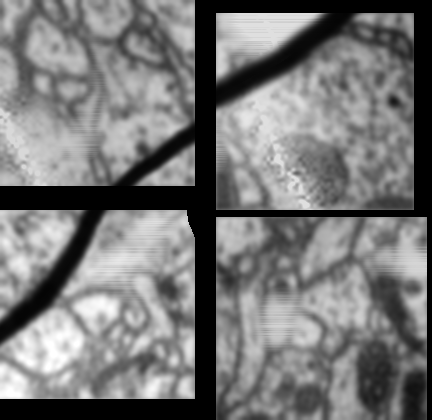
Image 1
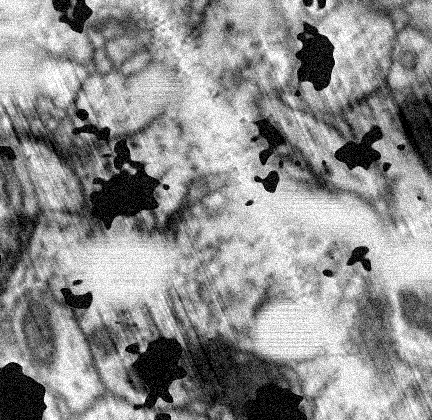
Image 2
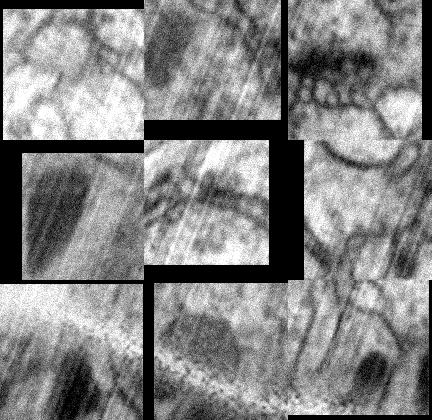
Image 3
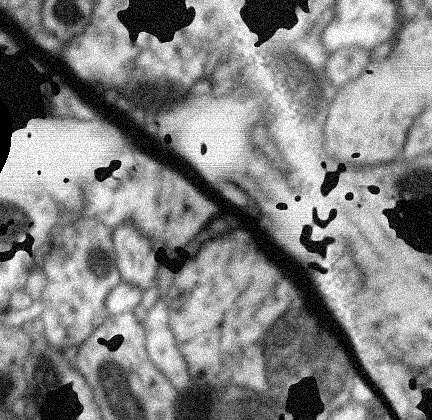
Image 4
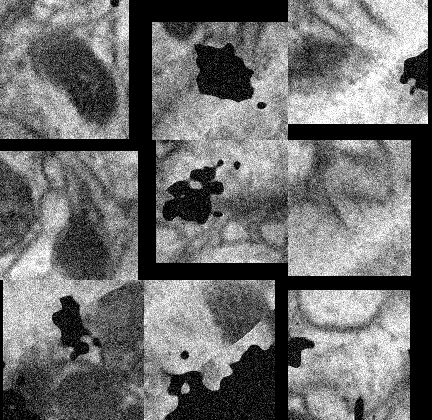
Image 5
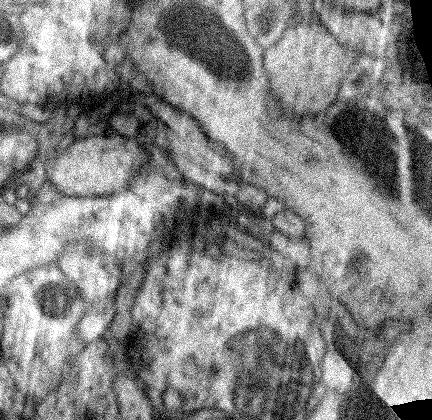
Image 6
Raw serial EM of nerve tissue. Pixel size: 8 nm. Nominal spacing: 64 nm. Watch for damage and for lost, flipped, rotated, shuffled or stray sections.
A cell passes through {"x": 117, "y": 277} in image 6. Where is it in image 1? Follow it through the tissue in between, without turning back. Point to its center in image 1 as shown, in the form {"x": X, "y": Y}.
{"x": 282, "y": 293}

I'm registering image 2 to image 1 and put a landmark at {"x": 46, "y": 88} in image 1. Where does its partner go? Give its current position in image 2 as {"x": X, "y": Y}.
{"x": 334, "y": 4}

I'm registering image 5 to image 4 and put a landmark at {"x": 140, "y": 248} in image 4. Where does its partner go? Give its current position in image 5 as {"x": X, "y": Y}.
{"x": 335, "y": 412}

